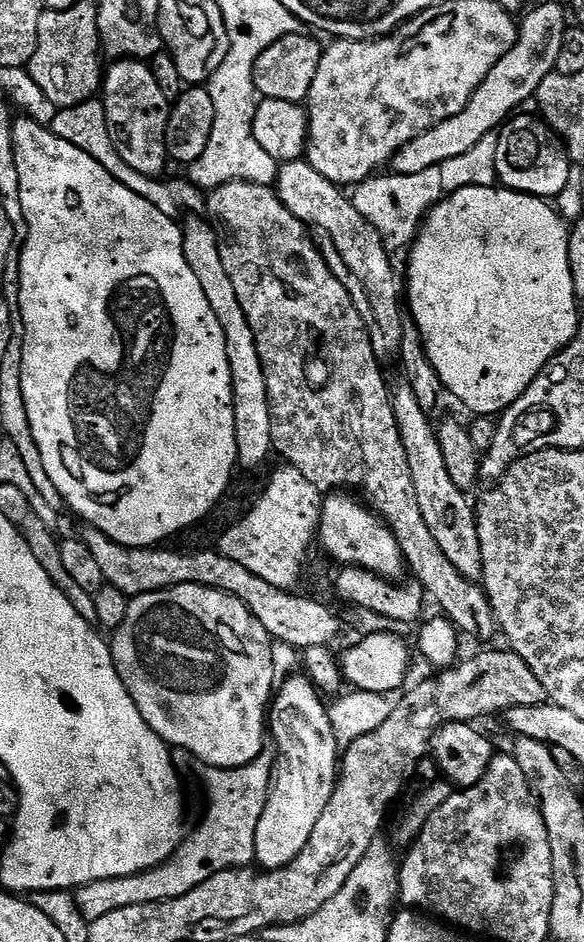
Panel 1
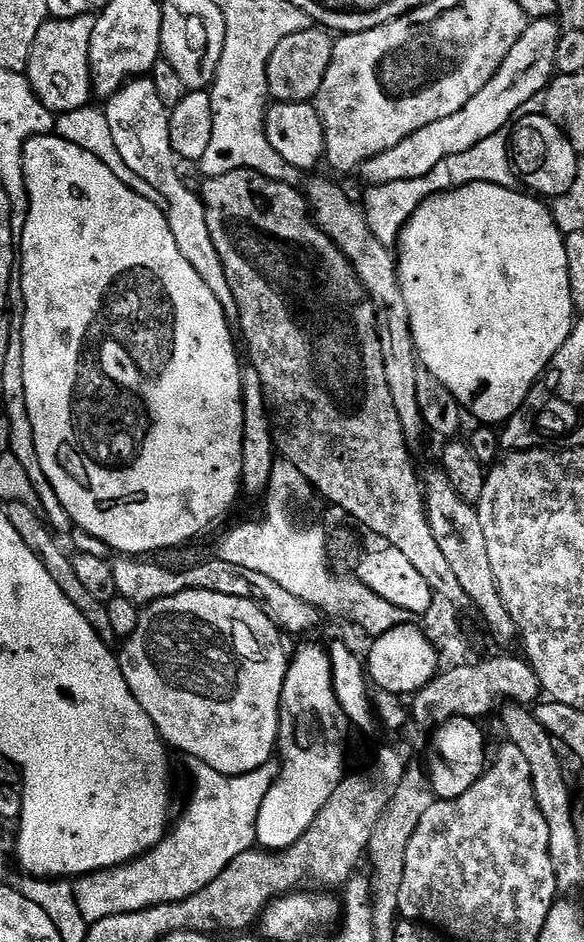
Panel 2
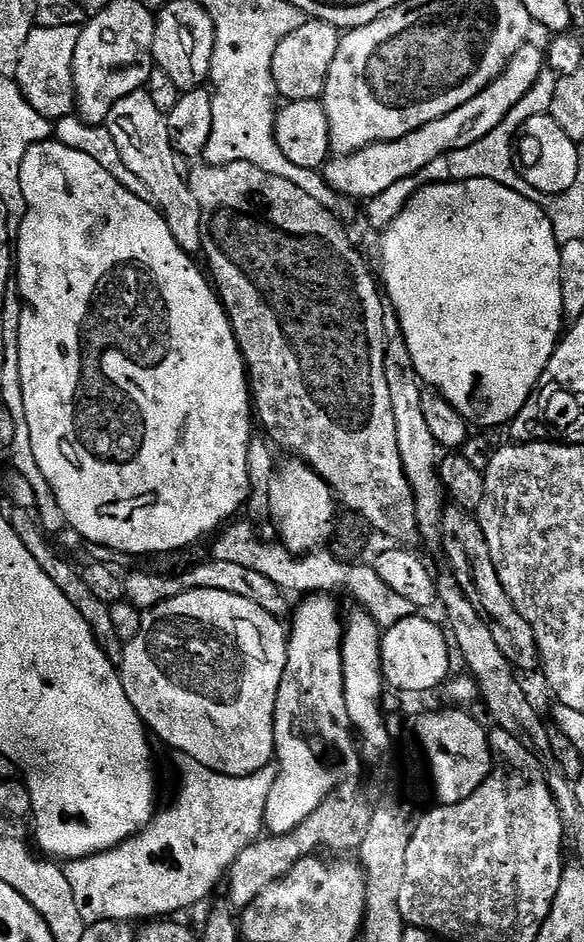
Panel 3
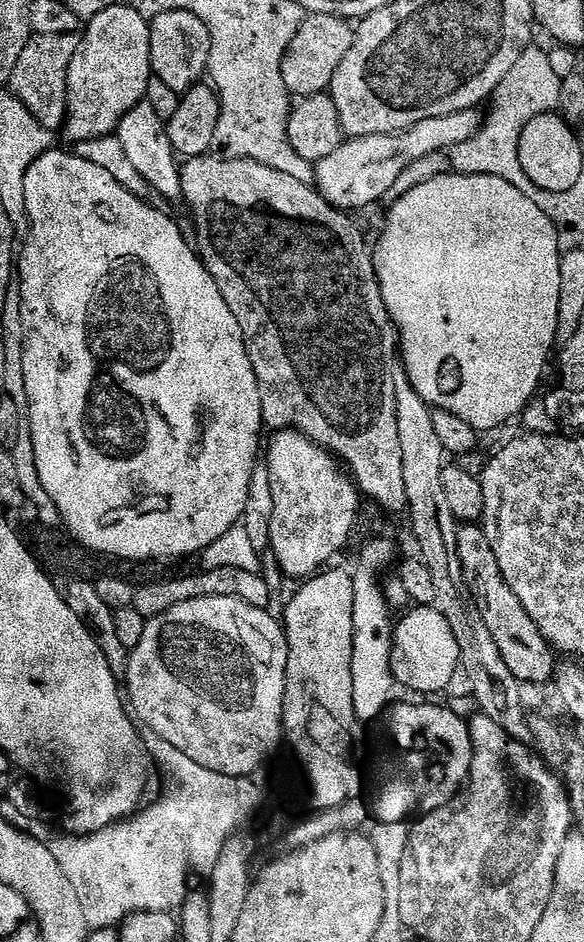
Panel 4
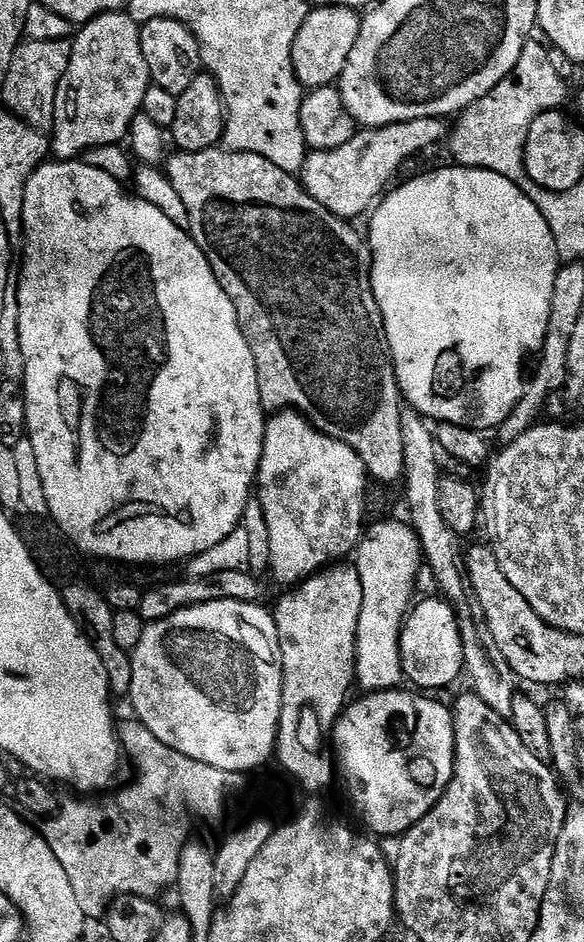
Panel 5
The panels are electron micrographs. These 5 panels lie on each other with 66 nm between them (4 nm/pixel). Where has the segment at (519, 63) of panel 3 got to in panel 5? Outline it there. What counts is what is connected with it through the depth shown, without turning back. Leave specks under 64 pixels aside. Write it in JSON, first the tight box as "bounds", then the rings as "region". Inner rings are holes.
{"bounds":[302,118,445,222],"region":[[[418,118],[414,122],[357,131],[346,146],[338,146],[329,152],[309,151],[302,173],[304,188],[315,200],[322,202],[326,210],[349,222],[355,221],[355,216],[362,215],[364,211],[367,213],[385,195],[386,189],[393,183],[392,175],[394,178],[399,173],[404,161],[419,157],[423,148],[438,143],[443,136],[445,139],[444,124],[445,121],[440,118]]]}

